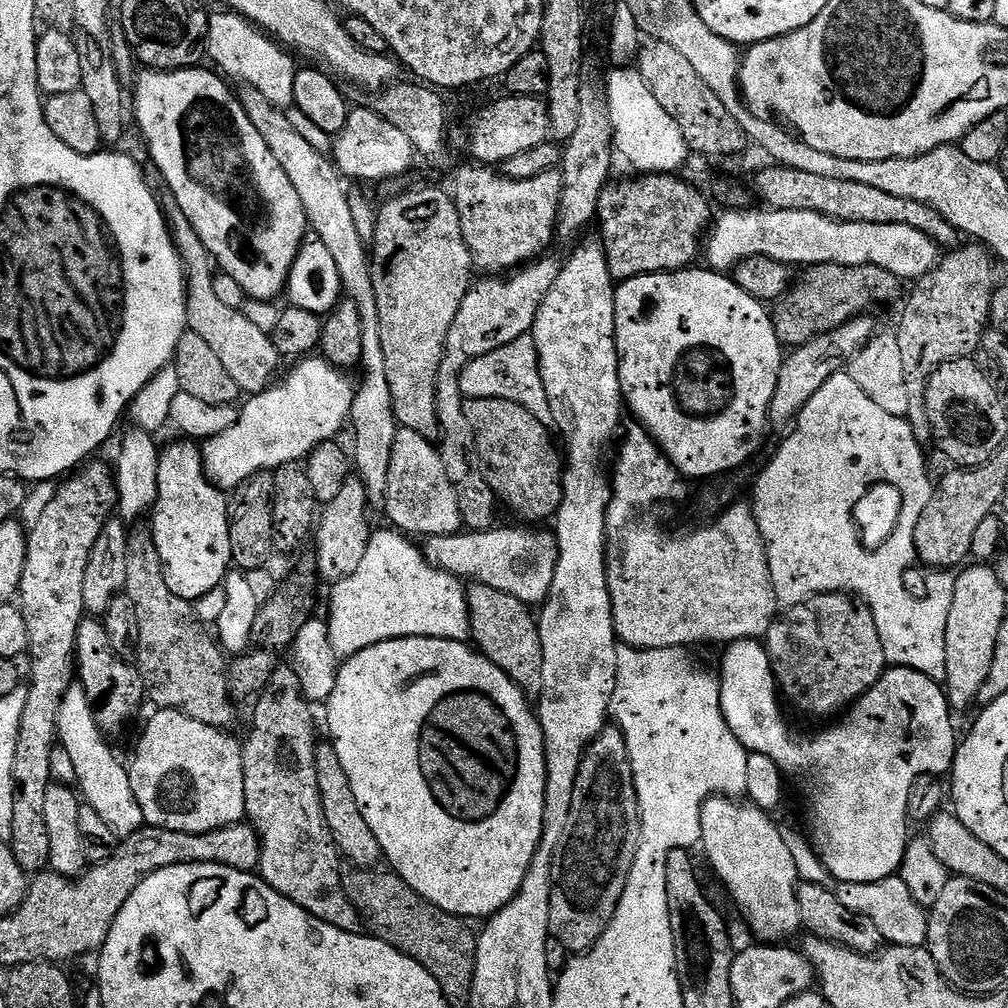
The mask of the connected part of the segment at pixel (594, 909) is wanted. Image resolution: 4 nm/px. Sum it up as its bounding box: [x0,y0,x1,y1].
[550,726,640,954]

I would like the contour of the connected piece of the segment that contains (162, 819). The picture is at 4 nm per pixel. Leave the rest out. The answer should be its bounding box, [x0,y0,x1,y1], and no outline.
[127,708,246,834]

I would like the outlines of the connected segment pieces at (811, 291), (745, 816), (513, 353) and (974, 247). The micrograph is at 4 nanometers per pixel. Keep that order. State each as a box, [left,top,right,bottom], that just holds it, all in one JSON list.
[[771,264,902,348],[700,796,802,942],[460,334,552,422],[894,243,1002,386]]

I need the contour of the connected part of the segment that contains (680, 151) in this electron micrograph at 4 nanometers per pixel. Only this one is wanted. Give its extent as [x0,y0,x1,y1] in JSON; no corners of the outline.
[602,67,690,174]

